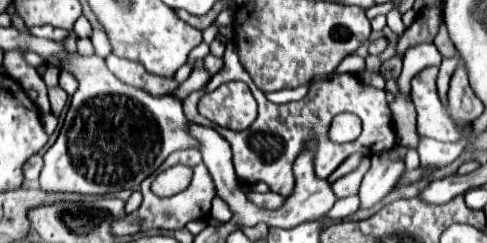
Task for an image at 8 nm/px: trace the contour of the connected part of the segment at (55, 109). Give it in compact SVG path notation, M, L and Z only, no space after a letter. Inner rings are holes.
M58 86L58 88L50 88L48 90L48 96L50 96L50 104L52 104L52 114L54 116L60 116L60 112L62 112L62 108L66 104L68 94Z

